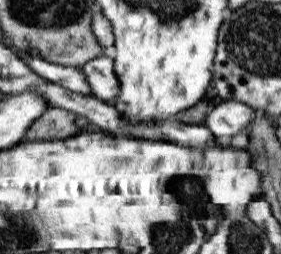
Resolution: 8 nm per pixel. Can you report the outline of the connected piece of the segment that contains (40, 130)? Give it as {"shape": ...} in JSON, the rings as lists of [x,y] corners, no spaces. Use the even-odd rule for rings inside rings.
{"shape":[[[50,108],[32,125],[26,141],[62,140],[74,136],[79,131],[75,116],[75,113],[65,109]]]}

